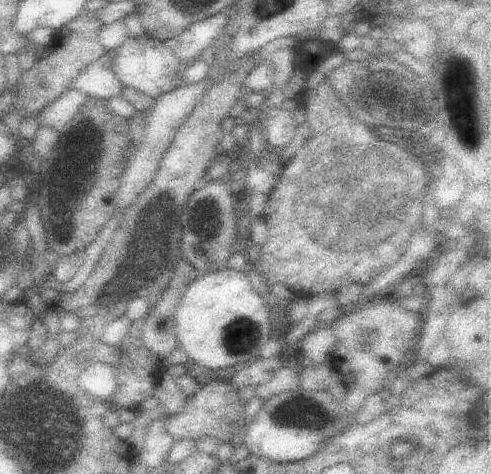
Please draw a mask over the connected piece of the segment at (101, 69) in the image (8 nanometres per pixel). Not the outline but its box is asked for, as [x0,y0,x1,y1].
[70,51,122,100]

